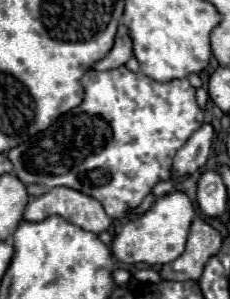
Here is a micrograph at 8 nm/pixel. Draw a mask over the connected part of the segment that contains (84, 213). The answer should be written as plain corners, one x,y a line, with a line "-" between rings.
55,187
41,197
29,199
23,219
43,221
49,215
61,215
63,219
91,233
103,233
111,225
111,219
97,199
69,187

